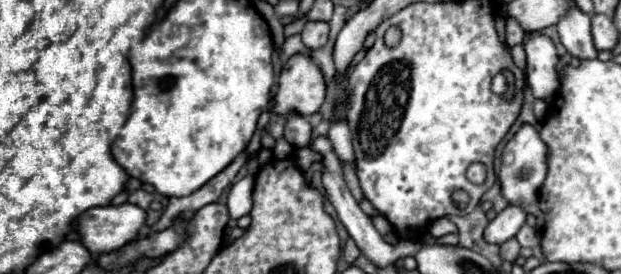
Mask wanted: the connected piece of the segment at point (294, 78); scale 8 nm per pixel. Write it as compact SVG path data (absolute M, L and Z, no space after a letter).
M295 54L279 74L273 114L311 116L325 100L325 80L317 64L303 54Z

